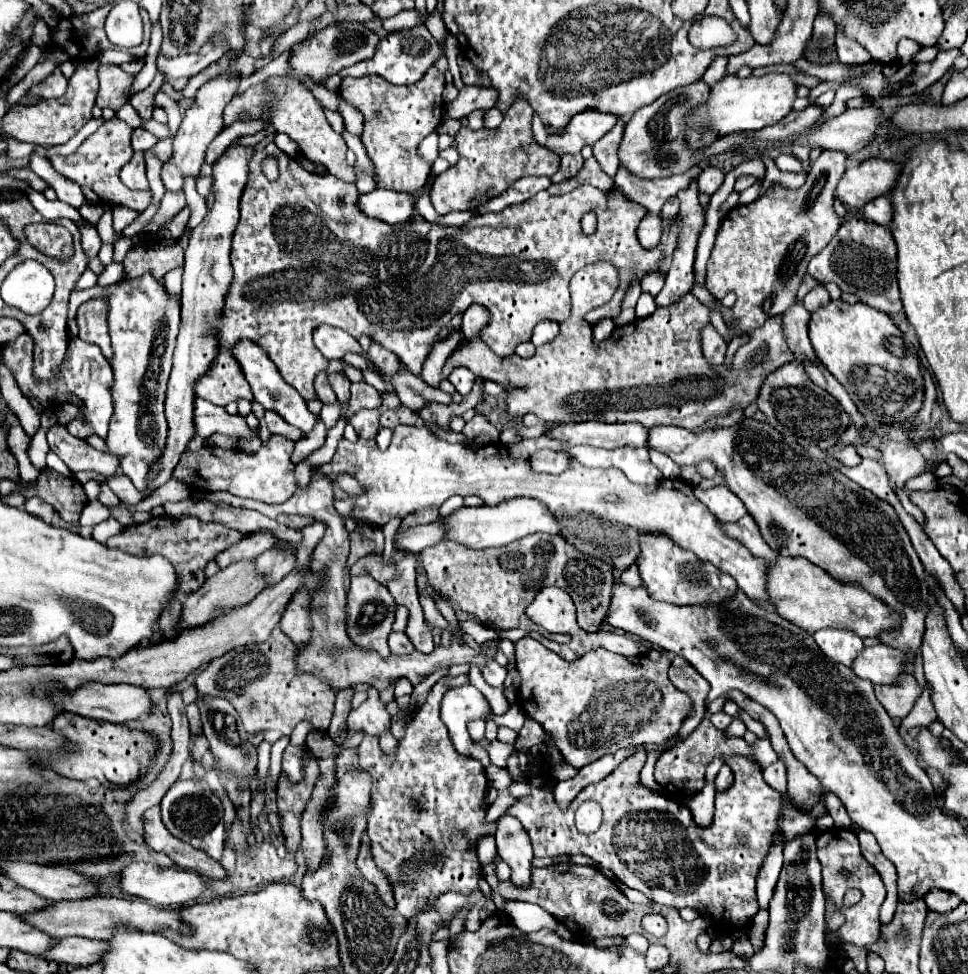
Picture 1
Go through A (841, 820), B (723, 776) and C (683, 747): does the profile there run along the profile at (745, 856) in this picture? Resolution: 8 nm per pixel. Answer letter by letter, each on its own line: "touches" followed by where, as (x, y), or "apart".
A: touches (825, 804)
B: touches (733, 777)
C: touches (741, 755)

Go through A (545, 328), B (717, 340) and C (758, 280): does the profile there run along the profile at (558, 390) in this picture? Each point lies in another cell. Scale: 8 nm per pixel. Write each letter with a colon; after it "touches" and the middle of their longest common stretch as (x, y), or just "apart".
A: touches (553, 339)
B: touches (701, 347)
C: touches (765, 321)

